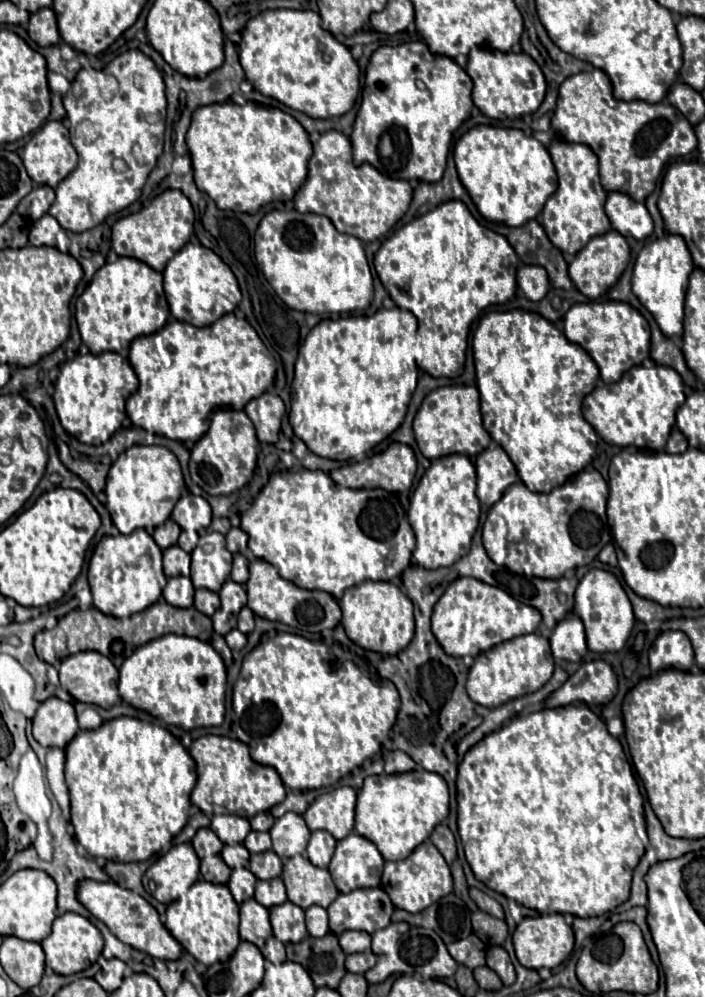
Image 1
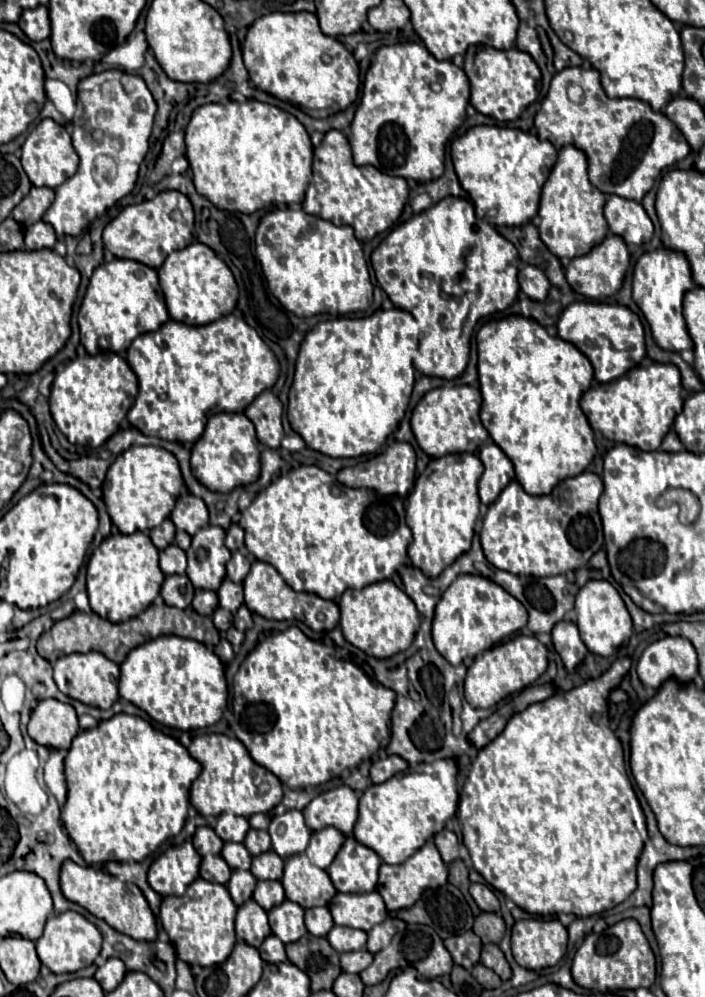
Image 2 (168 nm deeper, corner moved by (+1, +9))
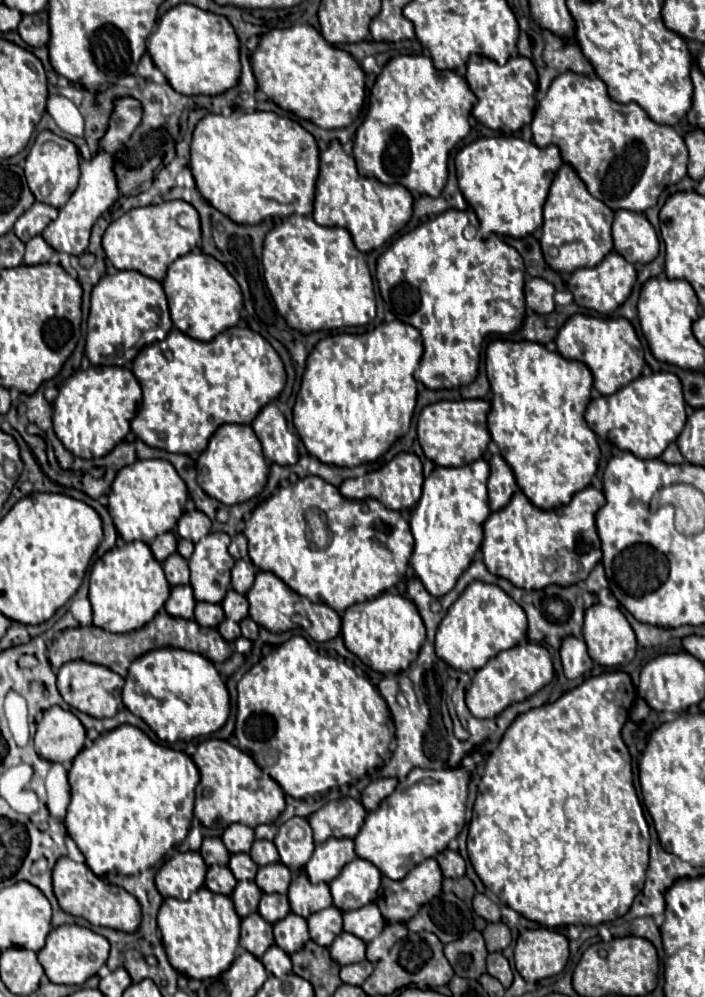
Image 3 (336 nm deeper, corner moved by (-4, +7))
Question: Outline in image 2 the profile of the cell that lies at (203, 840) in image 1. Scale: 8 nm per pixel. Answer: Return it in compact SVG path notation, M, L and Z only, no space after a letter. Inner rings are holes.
M201 826L197 828L195 836L193 836L193 846L199 852L199 856L207 856L207 854L219 854L223 848L223 840L215 834L213 828L209 826Z

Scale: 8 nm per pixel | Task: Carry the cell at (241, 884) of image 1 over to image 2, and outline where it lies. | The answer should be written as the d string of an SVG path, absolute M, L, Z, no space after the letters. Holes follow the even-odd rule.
M235 870L231 874L231 880L227 882L227 890L229 890L233 902L237 906L241 906L243 902L247 902L251 898L251 894L255 890L255 884L257 884L257 880L255 880L255 876L251 872Z

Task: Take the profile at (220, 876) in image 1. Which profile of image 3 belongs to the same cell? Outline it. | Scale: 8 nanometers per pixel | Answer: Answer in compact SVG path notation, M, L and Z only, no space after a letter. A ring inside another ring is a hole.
M216 866L216 868L208 868L206 874L206 886L208 890L216 892L216 894L226 894L230 896L234 886L236 886L236 878L230 872L228 866Z

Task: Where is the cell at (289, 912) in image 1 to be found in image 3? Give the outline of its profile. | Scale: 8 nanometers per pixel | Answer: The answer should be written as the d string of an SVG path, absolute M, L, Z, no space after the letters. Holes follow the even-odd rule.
M290 912L284 920L278 920L274 924L274 938L276 938L276 944L288 954L298 952L310 940L306 918Z

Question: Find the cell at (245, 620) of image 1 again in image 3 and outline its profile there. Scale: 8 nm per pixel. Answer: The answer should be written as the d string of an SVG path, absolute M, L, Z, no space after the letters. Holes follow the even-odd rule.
M246 616L242 622L240 622L240 628L242 628L242 636L248 638L248 640L256 640L258 638L258 624Z

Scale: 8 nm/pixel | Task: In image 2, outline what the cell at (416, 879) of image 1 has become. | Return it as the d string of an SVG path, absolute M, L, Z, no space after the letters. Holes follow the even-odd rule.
M429 840L423 848L419 848L411 858L407 858L405 864L399 866L391 866L391 864L381 864L379 868L379 884L377 884L377 892L381 894L387 912L395 914L403 908L411 908L425 890L431 888L439 888L447 882L447 866L441 860L439 850L435 850L433 840Z

